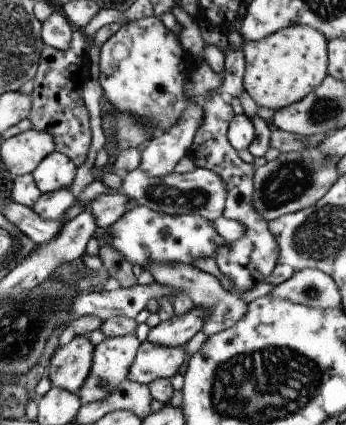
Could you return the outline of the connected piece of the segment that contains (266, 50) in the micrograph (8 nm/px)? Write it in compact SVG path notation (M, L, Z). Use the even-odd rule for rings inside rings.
M236 17L229 23L229 28L238 30L242 41L240 48L245 61L242 87L257 107L275 112L292 105L318 87L327 76L327 39L319 31L294 24L255 42L242 37L240 22L240 18Z

